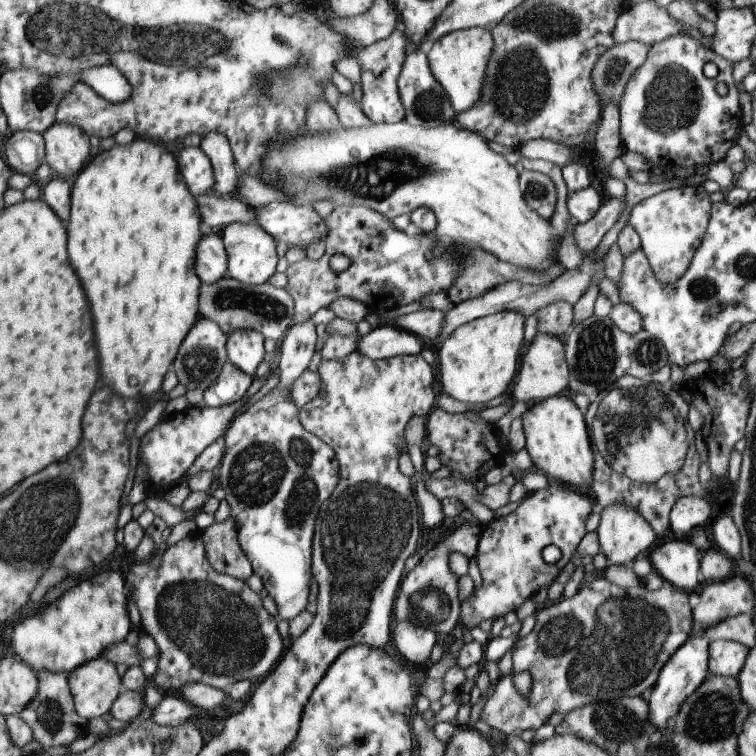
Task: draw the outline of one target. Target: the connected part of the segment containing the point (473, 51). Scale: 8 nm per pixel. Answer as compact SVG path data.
M482 27L448 32L446 36L442 36L426 48L432 74L444 88L454 112L466 112L480 100L480 92L482 92L482 84L484 84L484 76L493 48L492 32Z

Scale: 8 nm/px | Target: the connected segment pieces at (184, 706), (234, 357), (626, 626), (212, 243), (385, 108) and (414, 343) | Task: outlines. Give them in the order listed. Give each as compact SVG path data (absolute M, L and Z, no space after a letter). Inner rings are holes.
M164 694L161 702L151 710L150 720L159 725L178 726L194 716L194 706L179 694Z
M235 330L227 334L226 352L229 362L255 378L256 368L264 358L264 335L255 330Z
M596 578L585 581L574 596L537 608L534 628L514 643L512 674L498 679L484 704L480 720L506 736L521 736L525 730L538 730L548 723L554 712L565 715L608 696L611 701L641 696L648 688L653 688L664 664L690 637L694 618L688 596L689 593L666 580L658 590L649 590L643 582L634 588L622 588L605 578ZM520 672L528 672L532 679L528 698L522 698L514 688L512 676Z
M212 232L202 236L196 246L196 274L204 284L214 284L228 276L228 256L221 236Z
M397 26L386 40L380 40L356 50L355 57L361 66L361 90L358 99L362 110L376 124L396 124L404 121L406 110L400 100L397 80L408 52L408 42L401 26Z
M383 323L360 337L358 352L370 360L390 358L396 355L417 355L428 346L420 338L394 324Z

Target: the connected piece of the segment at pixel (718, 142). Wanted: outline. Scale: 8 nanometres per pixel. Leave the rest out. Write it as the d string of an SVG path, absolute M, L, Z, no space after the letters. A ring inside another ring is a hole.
M678 34L651 46L646 62L632 74L620 98L619 131L624 150L644 156L650 164L650 170L661 166L686 168L693 165L695 168L703 168L724 161L730 148L737 144L744 126L739 93L732 79L733 68L734 63L718 56L714 50L704 47L689 34ZM708 62L716 64L716 77L707 78L702 72L704 64ZM718 84L724 84L728 93L720 96L716 92Z

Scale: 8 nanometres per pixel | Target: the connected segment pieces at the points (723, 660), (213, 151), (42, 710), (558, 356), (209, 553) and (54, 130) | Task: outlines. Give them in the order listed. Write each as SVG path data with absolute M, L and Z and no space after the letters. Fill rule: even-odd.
M733 640L709 641L709 672L712 675L736 677L740 674L749 648Z
M208 132L201 137L200 148L210 159L213 168L216 184L212 191L223 197L235 196L239 170L235 168L236 163L228 138L220 132Z
M40 670L35 672L38 678L38 692L30 704L21 710L21 719L30 727L33 738L42 748L69 745L87 731L89 719L81 717L74 708L74 701L68 684L68 675L64 672Z
M537 333L521 361L517 382L512 384L510 392L510 396L515 401L522 400L522 402L533 404L536 401L565 393L570 373L568 364L566 364L563 337L549 333Z
M229 516L224 522L213 522L209 527L199 529L202 542L204 542L204 552L206 552L206 558L208 562L219 572L224 573L234 578L247 581L254 569L250 564L246 554L242 552L240 544L238 544L238 534L236 534L236 524L234 524L234 518Z
M54 122L43 132L45 158L51 170L74 179L90 162L92 146L89 136L76 124Z

